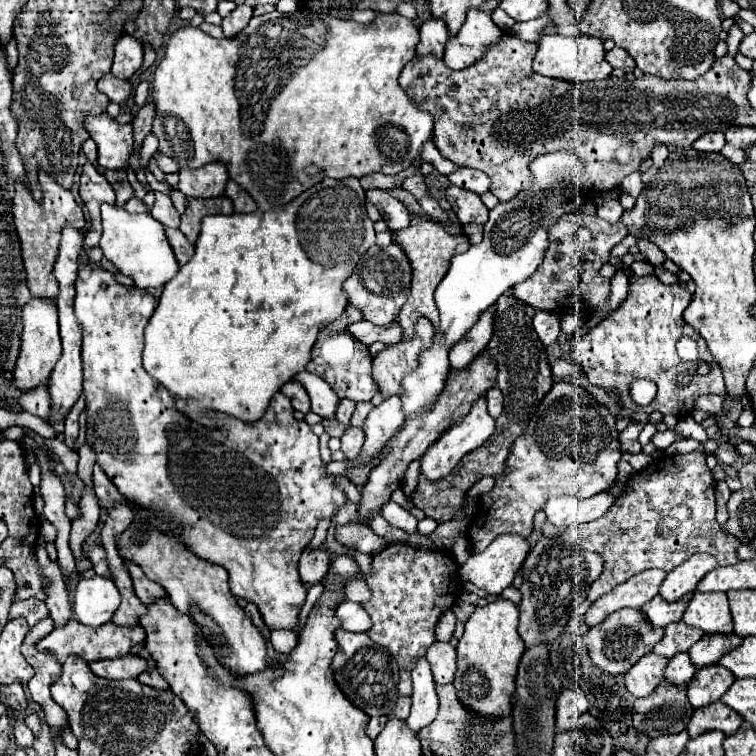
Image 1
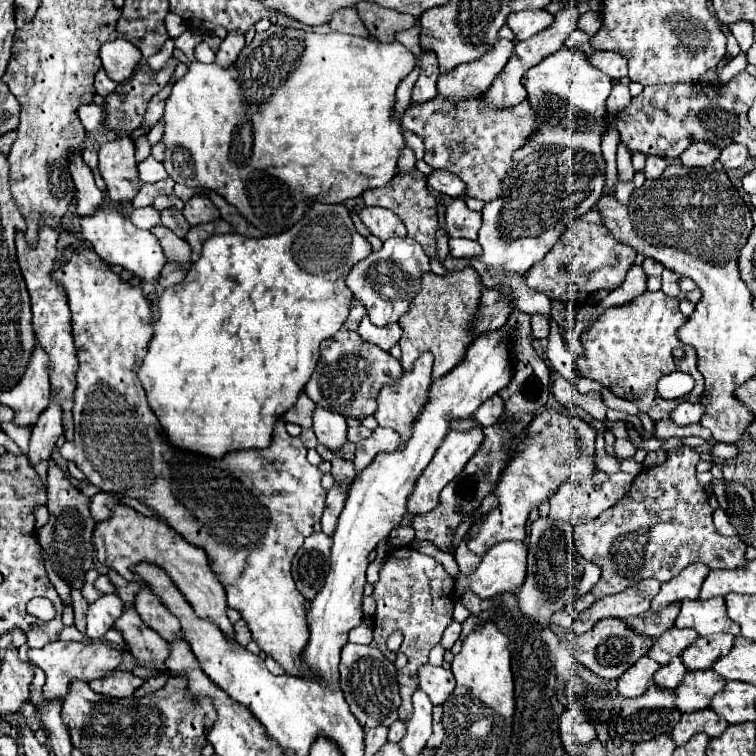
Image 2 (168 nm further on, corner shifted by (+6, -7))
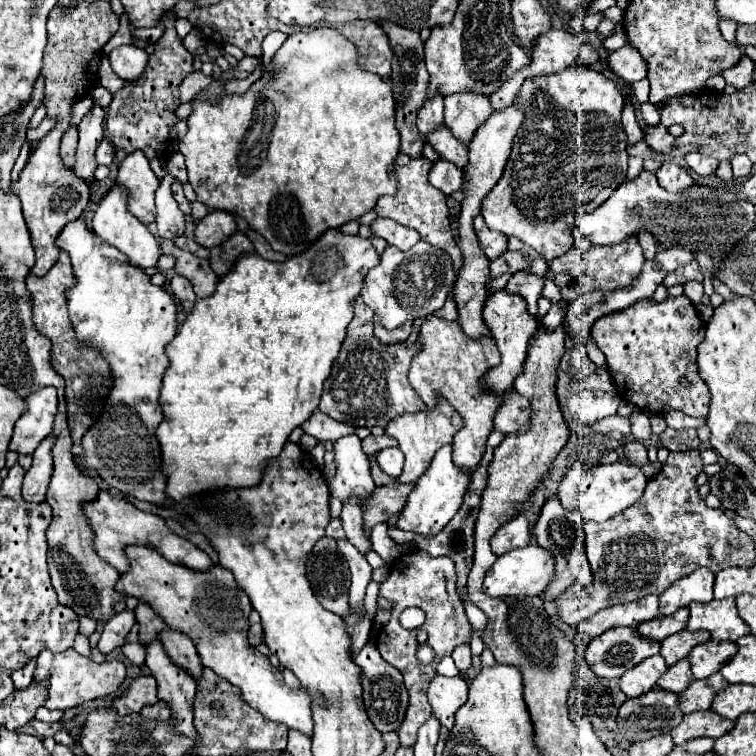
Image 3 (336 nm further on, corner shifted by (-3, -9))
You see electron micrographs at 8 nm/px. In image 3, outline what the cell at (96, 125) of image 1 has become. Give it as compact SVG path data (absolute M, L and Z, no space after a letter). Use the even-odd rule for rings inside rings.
M133 152L119 164L117 182L131 194L129 210L143 220L145 226L155 222L155 192L159 188L159 178L153 174L143 152Z

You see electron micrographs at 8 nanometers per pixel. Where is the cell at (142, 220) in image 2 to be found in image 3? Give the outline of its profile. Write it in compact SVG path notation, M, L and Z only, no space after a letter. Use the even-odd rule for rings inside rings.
M167 174L161 180L161 186L157 190L157 230L159 230L159 238L165 240L173 240L177 236L183 236L185 232L185 214L181 212L181 208L177 206L173 194L171 194L171 184L173 184L173 176Z

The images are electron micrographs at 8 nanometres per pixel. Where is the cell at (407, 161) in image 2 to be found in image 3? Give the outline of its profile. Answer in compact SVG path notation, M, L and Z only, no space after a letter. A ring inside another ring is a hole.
M381 22L379 24L385 34L389 36L389 44L393 50L393 68L391 68L391 84L393 84L393 98L395 98L395 126L401 134L401 152L409 154L413 158L421 156L423 150L423 140L417 134L417 126L415 126L415 118L417 112L421 110L423 102L425 102L425 90L427 90L427 68L425 68L425 56L423 56L423 40L419 38L417 32L407 30L403 26L397 26L393 22Z

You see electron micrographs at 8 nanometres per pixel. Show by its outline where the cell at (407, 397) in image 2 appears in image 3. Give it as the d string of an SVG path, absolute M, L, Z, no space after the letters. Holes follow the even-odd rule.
M439 398L435 410L427 408L423 412L417 412L417 416L405 414L405 416L399 416L397 420L389 422L389 426L385 428L385 432L399 442L399 448L405 454L405 468L403 468L403 474L399 476L401 478L399 482L403 482L403 484L415 484L425 474L425 470L429 468L435 452L441 446L453 442L453 436L457 432L455 422L463 422L463 418L449 406L449 403L444 398Z

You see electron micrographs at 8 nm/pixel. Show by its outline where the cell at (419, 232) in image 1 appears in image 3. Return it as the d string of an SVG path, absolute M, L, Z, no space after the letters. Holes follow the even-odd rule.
M433 314L427 316L427 322L421 326L419 336L423 340L423 350L415 356L411 364L409 382L429 408L437 406L439 398L445 398L461 414L461 418L465 420L465 428L455 434L453 462L461 470L473 472L481 462L487 448L487 438L493 432L493 416L503 404L503 396L499 396L497 392L489 392L481 386L483 376L501 362L499 350L491 338L469 340L461 332L457 320L447 322L435 318Z

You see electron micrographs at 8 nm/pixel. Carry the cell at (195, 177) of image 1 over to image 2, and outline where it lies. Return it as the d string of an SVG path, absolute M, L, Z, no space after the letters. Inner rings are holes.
M196 194L192 196L188 202L184 202L184 208L182 208L182 214L184 218L196 226L198 222L208 222L208 220L214 220L220 216L218 208L210 202L210 198L206 194Z

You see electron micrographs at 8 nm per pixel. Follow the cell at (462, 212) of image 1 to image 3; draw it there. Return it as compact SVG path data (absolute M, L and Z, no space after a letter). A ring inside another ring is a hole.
M477 216L473 222L475 222L475 232L479 238L479 244L489 260L495 260L497 256L507 252L507 238L501 232L487 228L487 224L481 216Z

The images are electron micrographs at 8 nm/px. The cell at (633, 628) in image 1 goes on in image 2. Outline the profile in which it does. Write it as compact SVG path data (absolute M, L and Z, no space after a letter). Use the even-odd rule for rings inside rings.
M602 618L588 634L582 634L574 640L572 654L582 666L586 666L594 674L610 680L610 678L620 678L636 660L646 656L652 644L654 644L652 638L648 638L644 634L636 634L636 630L632 630L624 620Z

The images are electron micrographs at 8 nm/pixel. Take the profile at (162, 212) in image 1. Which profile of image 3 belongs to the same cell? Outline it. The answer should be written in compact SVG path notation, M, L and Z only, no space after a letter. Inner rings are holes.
M169 240L161 242L161 250L163 250L163 254L173 254L177 258L175 272L191 280L197 298L207 298L207 296L211 296L215 292L219 276L211 270L211 266L209 266L207 260L201 260L195 254L177 248Z

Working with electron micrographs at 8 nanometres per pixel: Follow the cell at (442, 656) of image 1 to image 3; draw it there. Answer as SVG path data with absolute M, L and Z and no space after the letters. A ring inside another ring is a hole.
M435 676L435 680L429 684L427 694L433 716L441 726L451 730L455 724L455 712L467 702L467 682L461 682L461 676Z

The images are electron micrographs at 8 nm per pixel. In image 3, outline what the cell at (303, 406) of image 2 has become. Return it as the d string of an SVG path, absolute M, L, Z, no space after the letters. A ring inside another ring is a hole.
M315 410L313 416L307 422L303 422L301 428L303 428L305 434L315 436L319 442L327 442L327 440L329 442L335 442L335 440L339 440L339 438L349 436L349 434L355 432L353 426L343 424L343 422L337 422L337 420L329 418L329 416L325 416L319 410Z

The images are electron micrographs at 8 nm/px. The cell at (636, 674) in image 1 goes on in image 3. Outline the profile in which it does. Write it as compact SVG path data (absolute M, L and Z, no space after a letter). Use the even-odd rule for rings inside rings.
M661 654L649 656L635 668L627 670L619 678L619 686L629 698L637 698L637 696L649 692L657 684L657 680L665 674L665 670L667 670L667 666L665 666L665 660Z

